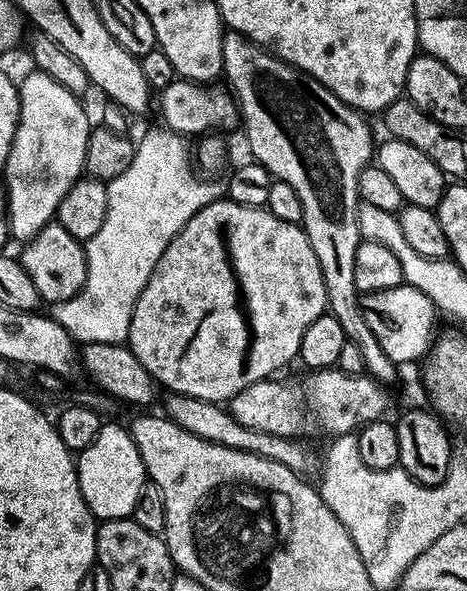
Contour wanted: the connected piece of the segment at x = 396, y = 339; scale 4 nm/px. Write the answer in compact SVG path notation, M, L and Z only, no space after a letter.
M402 283L386 291L363 294L360 299L360 312L364 314L366 327L374 331L378 347L382 347L382 351L386 351L386 355L390 355L390 359L397 363L416 360L419 362L434 340L432 324L438 318L438 310L430 298L422 295L422 291L418 291L413 285Z

